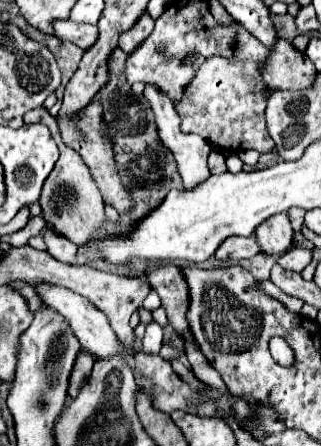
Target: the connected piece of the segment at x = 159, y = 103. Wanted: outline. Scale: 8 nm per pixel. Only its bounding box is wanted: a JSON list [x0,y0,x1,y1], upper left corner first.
[143,85,211,189]

